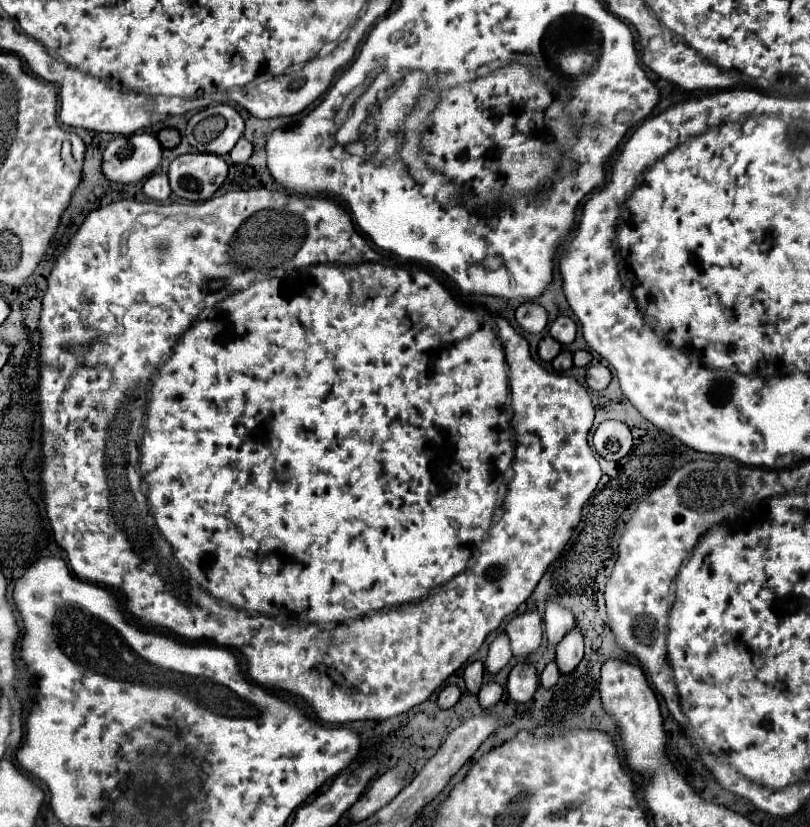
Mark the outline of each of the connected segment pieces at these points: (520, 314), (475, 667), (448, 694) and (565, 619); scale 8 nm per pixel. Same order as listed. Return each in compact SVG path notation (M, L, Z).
M526 301L516 309L518 325L528 333L540 333L548 323L546 309L536 301Z
M472 661L466 669L464 669L464 681L470 693L478 693L480 685L482 685L482 675L484 675L484 663L482 661Z
M446 685L446 687L440 691L440 695L438 695L438 707L450 709L458 699L460 699L460 689L458 689L458 685Z
M556 601L546 603L544 627L546 627L546 637L552 645L558 645L560 637L564 637L564 633L568 633L568 629L572 629L572 625L574 625L574 615L570 609L566 609L564 605L560 605Z

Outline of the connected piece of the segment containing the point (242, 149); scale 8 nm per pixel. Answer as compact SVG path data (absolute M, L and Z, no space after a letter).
M242 137L242 139L234 145L234 149L232 149L232 153L230 153L230 159L232 159L234 163L244 163L250 155L252 155L252 143Z

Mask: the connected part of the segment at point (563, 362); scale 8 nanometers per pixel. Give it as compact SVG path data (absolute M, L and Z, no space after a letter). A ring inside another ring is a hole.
M562 351L554 361L552 361L552 367L556 371L566 371L572 367L572 353L570 351Z

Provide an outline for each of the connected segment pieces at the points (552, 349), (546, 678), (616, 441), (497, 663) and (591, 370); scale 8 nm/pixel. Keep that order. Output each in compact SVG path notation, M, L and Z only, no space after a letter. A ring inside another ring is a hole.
M550 335L542 337L542 341L538 343L538 355L542 361L552 361L560 351L562 351L562 345L556 339L552 339Z
M550 661L550 663L544 667L544 671L542 671L542 675L540 675L540 681L542 681L544 687L552 687L552 685L558 681L558 677L560 677L560 669L558 669L556 661Z
M604 421L598 425L598 429L592 437L592 443L600 457L604 457L608 461L618 461L632 447L632 433L620 421Z
M500 633L490 649L488 649L488 659L486 659L486 669L490 673L498 673L508 661L512 659L512 649L510 649L510 641L508 641L508 635L506 633Z
M590 365L588 367L588 373L586 373L586 383L590 389L594 391L600 391L600 389L606 389L608 383L610 383L612 375L610 375L610 369L604 367L604 365Z

